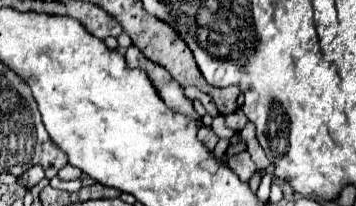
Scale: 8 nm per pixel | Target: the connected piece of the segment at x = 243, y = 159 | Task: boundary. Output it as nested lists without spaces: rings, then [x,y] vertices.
[[[240,152],[240,154],[236,154],[236,156],[228,156],[226,162],[228,162],[228,166],[230,166],[236,174],[240,174],[242,180],[250,180],[250,176],[252,176],[254,170],[256,170],[256,164],[252,162],[252,158],[250,158],[248,152]]]

